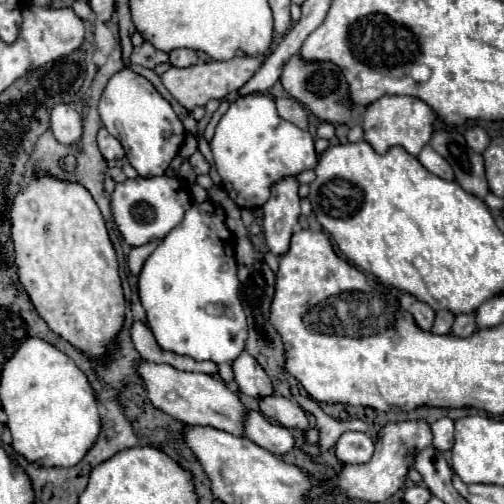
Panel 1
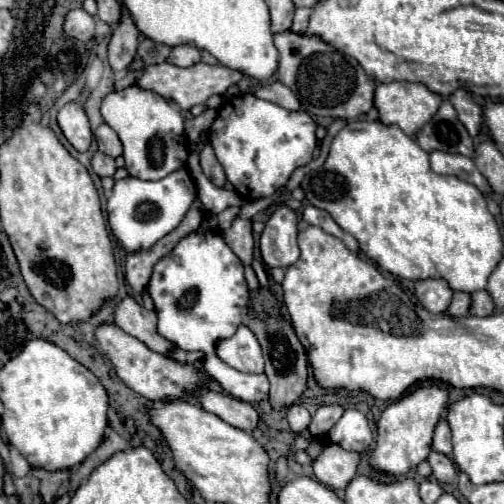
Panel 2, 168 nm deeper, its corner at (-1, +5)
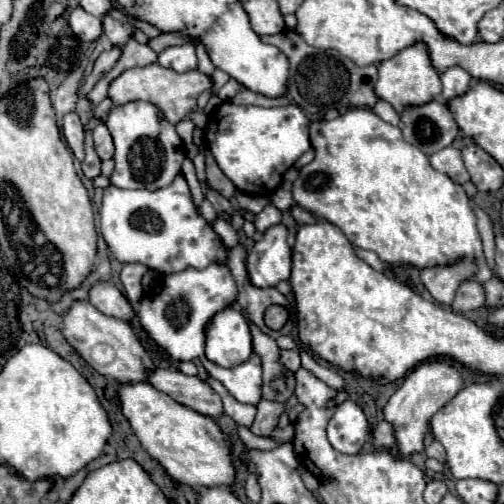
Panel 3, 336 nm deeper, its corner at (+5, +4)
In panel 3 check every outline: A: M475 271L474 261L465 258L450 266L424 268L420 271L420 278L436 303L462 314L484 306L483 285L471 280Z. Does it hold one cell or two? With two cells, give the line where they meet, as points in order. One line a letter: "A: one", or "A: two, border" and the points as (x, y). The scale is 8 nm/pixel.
A: two, border (470, 279), (466, 279), (456, 288), (449, 306)

